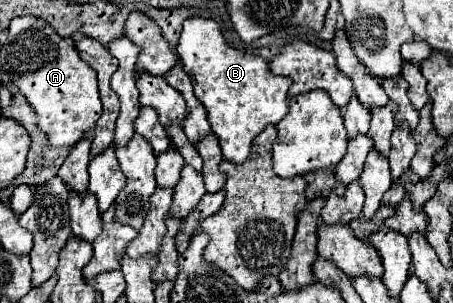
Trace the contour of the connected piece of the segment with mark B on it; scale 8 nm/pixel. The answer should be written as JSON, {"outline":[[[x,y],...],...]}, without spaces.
{"outline":[[[193,16],[183,22],[177,54],[183,70],[193,78],[195,96],[207,110],[223,158],[233,164],[243,164],[249,156],[253,138],[267,124],[277,124],[289,112],[287,90],[291,80],[271,74],[269,64],[263,58],[231,48],[225,42],[219,24],[209,18]]]}

